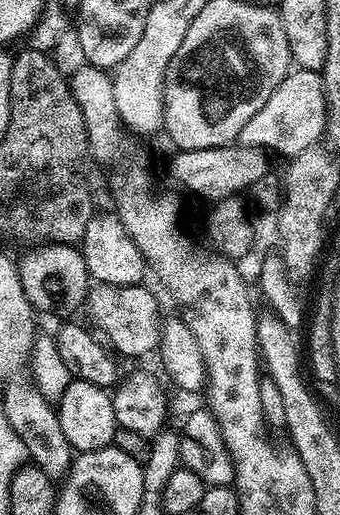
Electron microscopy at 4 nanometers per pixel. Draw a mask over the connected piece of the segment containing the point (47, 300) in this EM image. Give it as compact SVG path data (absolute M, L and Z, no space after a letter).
M43 243L27 251L30 252L22 260L19 258L16 266L20 285L35 312L47 311L50 315L66 315L62 317L73 316L70 315L73 311L81 312L86 302L86 292L92 286L81 250L69 243Z

